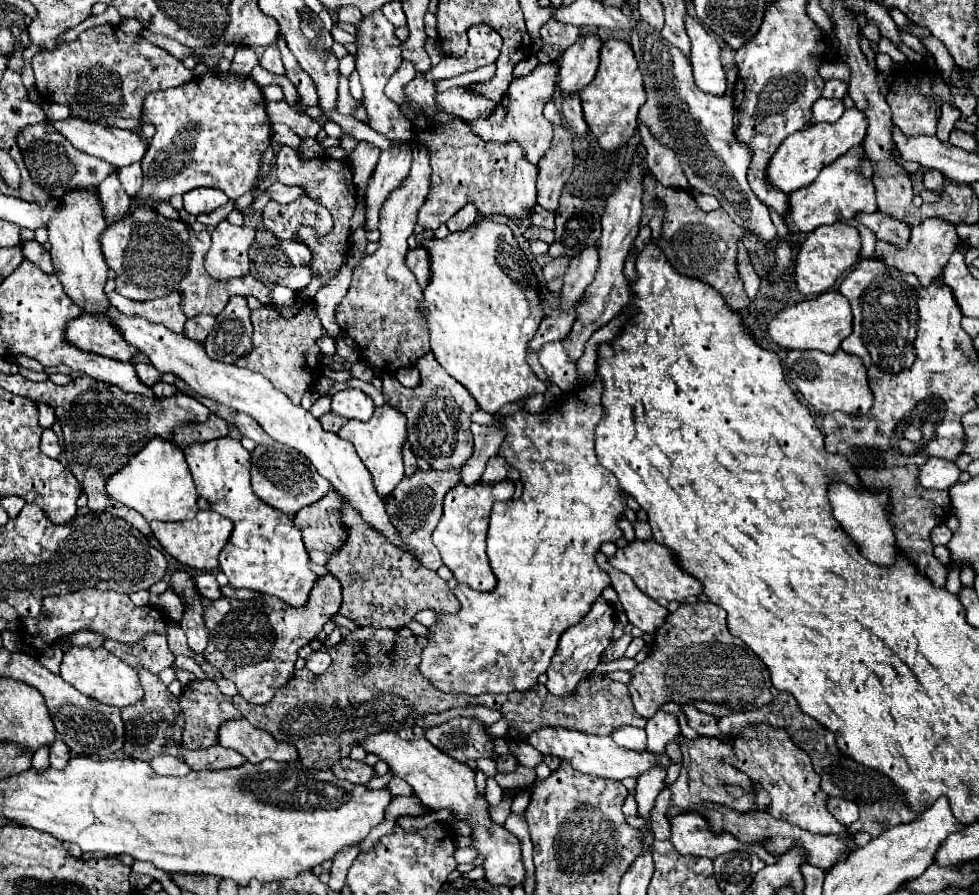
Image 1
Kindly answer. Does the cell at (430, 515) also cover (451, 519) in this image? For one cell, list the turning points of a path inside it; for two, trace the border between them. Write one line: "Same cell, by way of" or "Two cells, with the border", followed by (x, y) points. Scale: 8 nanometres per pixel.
Two cells, with the border (443, 565), (442, 557), (436, 546), (434, 546), (432, 534), (440, 523), (443, 514), (444, 498), (448, 490), (451, 490), (459, 483)

